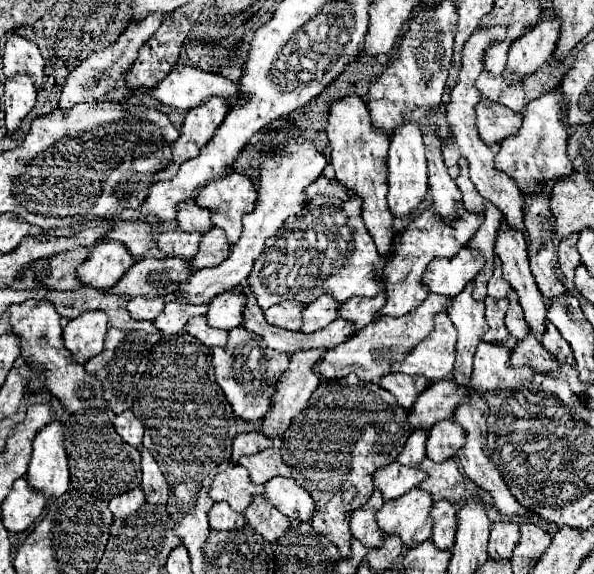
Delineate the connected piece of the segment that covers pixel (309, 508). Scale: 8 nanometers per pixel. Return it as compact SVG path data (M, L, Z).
M273 477L263 487L267 501L275 505L285 517L293 521L311 521L315 503L311 495L291 477Z

